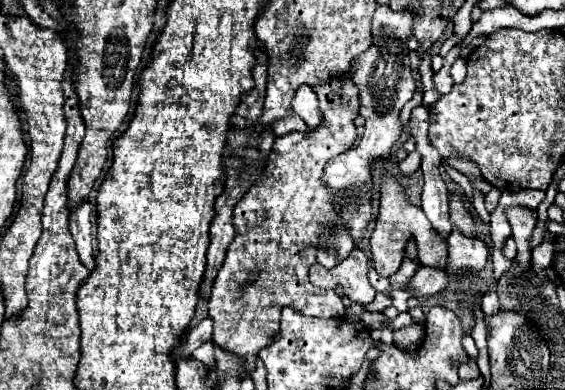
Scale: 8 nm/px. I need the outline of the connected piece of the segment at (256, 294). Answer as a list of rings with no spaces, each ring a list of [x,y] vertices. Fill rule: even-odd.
[[[353,66],[345,74],[311,86],[321,102],[323,122],[313,130],[289,132],[275,138],[263,178],[249,188],[233,210],[235,240],[213,282],[209,318],[213,320],[213,344],[243,358],[245,374],[255,370],[259,350],[269,346],[279,332],[281,310],[285,306],[303,316],[345,316],[343,300],[333,290],[323,290],[309,282],[309,268],[313,264],[333,268],[355,248],[349,226],[341,222],[339,210],[335,210],[335,196],[321,180],[325,164],[349,150],[357,140],[353,120],[359,116],[359,86],[351,74]],[[253,270],[261,270],[257,282],[241,286]]]

